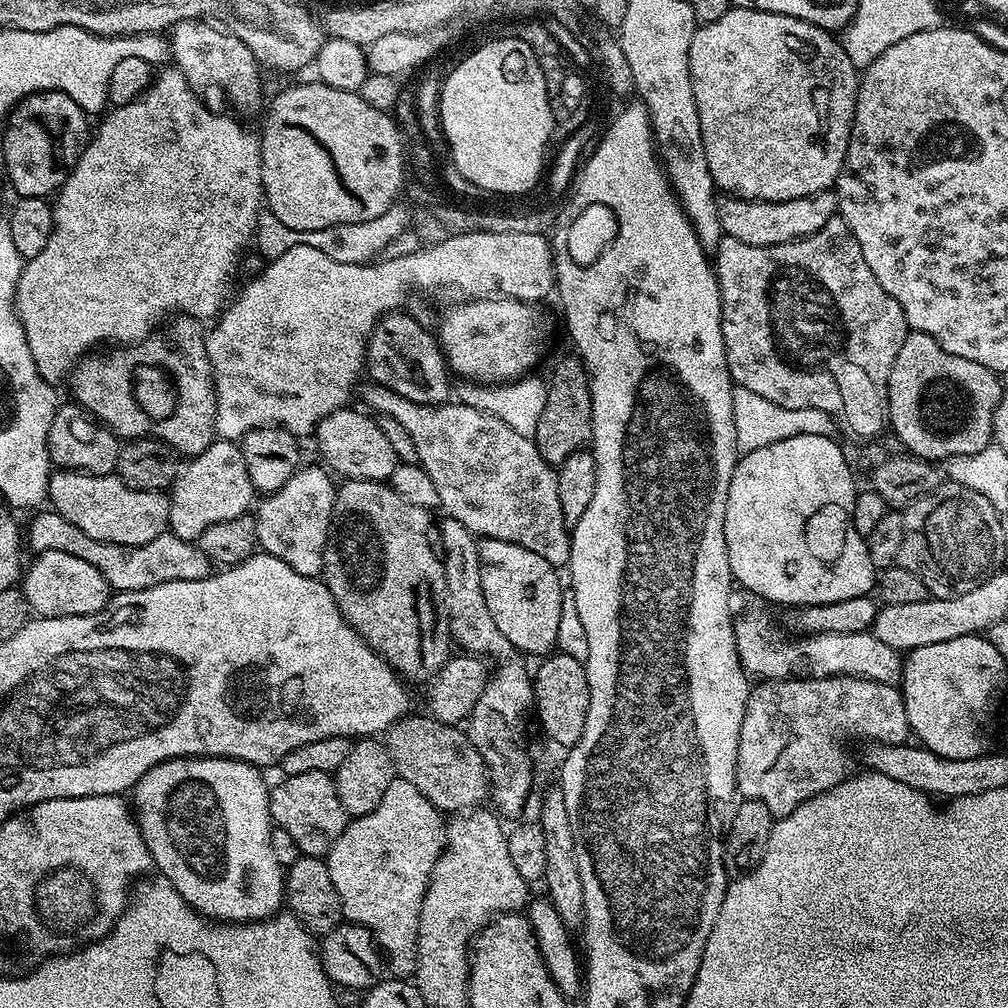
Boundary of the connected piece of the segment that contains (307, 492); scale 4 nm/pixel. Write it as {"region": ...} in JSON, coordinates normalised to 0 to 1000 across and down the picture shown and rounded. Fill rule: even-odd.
{"region":[[[299,463],[280,486],[265,489],[259,495],[262,497],[258,508],[253,509],[257,543],[301,571],[316,572],[320,568],[321,543],[325,541],[331,515],[329,504],[333,500],[334,481],[329,480],[330,473],[317,464]]]}

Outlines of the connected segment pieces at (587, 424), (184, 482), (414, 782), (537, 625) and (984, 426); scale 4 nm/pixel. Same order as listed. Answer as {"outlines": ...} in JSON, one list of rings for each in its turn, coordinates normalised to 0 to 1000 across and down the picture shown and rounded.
{"outlines":[[[[564,351],[553,359],[543,382],[542,404],[538,406],[538,415],[534,415],[530,436],[542,458],[555,462],[565,454],[565,450],[576,447],[587,435],[587,388],[583,366],[574,353]]],[[[211,437],[200,450],[189,453],[182,461],[181,467],[175,473],[175,479],[169,488],[169,510],[167,511],[167,524],[177,534],[197,537],[198,531],[212,518],[228,518],[228,514],[236,514],[247,507],[250,500],[252,485],[248,478],[248,470],[244,466],[244,454],[240,450],[237,439],[232,437]]],[[[406,708],[383,727],[385,747],[394,771],[423,788],[425,795],[440,808],[463,806],[479,799],[486,790],[484,761],[470,736],[466,736],[463,725],[450,718],[439,718],[428,708],[420,709]]],[[[497,536],[475,537],[476,564],[478,565],[478,589],[482,593],[482,605],[490,609],[494,625],[502,629],[513,648],[525,647],[531,653],[539,653],[552,643],[554,617],[558,617],[558,597],[561,584],[556,584],[556,570],[542,554]]],[[[902,328],[899,336],[895,339],[895,347],[891,347],[891,355],[887,355],[887,363],[883,367],[883,379],[881,380],[881,421],[889,428],[889,433],[898,440],[900,447],[906,452],[912,452],[915,456],[936,458],[943,452],[961,452],[970,450],[970,446],[981,443],[985,439],[984,420],[986,419],[986,407],[990,403],[994,392],[993,374],[982,368],[978,363],[970,359],[962,359],[962,355],[950,355],[950,351],[942,351],[931,343],[931,339],[923,331],[918,329]]]]}

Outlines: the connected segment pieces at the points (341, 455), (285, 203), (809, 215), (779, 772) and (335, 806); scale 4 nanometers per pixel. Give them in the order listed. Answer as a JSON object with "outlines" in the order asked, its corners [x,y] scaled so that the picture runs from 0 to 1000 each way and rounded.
{"outlines":[[[[342,403],[319,415],[319,419],[313,422],[312,438],[313,437],[318,450],[321,451],[320,459],[334,473],[337,471],[337,474],[346,476],[384,477],[391,470],[395,459],[391,442],[387,442],[387,435],[379,431],[376,420],[364,408],[356,408],[352,409],[349,403]]],[[[316,81],[310,83],[294,83],[283,91],[278,91],[270,99],[266,107],[266,116],[262,119],[262,131],[258,135],[258,164],[260,165],[260,181],[262,182],[262,198],[265,209],[272,212],[283,224],[289,228],[312,229],[321,225],[335,224],[336,221],[359,221],[377,212],[383,211],[385,205],[394,201],[397,186],[403,175],[403,144],[401,136],[397,134],[397,127],[386,112],[367,105],[357,96],[356,91],[331,89],[331,85],[323,85]]],[[[828,189],[813,190],[800,196],[788,196],[784,200],[760,200],[759,198],[738,198],[735,194],[714,192],[710,195],[712,204],[712,220],[717,233],[732,236],[732,240],[740,240],[740,244],[772,244],[785,238],[795,238],[819,224],[825,214],[830,213]]],[[[803,671],[751,678],[742,688],[732,732],[731,787],[737,793],[756,796],[768,812],[782,810],[796,796],[841,773],[841,742],[836,737],[848,730],[871,738],[895,738],[902,733],[897,688],[892,682],[857,675],[854,671]]],[[[309,766],[282,770],[279,775],[266,787],[271,818],[284,823],[301,848],[324,850],[347,813],[335,792],[332,773],[324,766]]]]}

